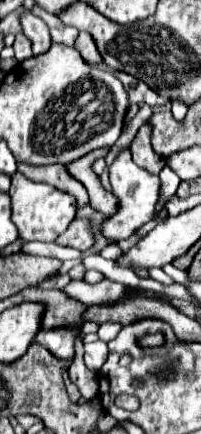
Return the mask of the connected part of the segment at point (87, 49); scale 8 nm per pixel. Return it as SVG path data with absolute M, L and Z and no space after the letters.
M82 31L82 33L78 35L74 47L80 51L80 55L84 57L84 61L88 61L88 63L96 63L96 65L102 63L102 55L98 53L96 43L94 43L94 39L92 39L90 33L84 33L84 31Z

